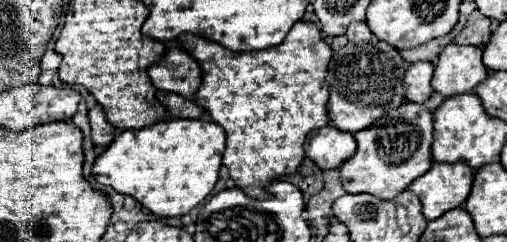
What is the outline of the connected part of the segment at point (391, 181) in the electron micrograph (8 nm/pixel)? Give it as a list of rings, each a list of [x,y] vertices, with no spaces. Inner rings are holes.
[[[404,103],[354,137],[358,143],[356,153],[340,167],[340,179],[348,193],[370,193],[378,199],[394,199],[432,165],[432,113],[424,105]]]

